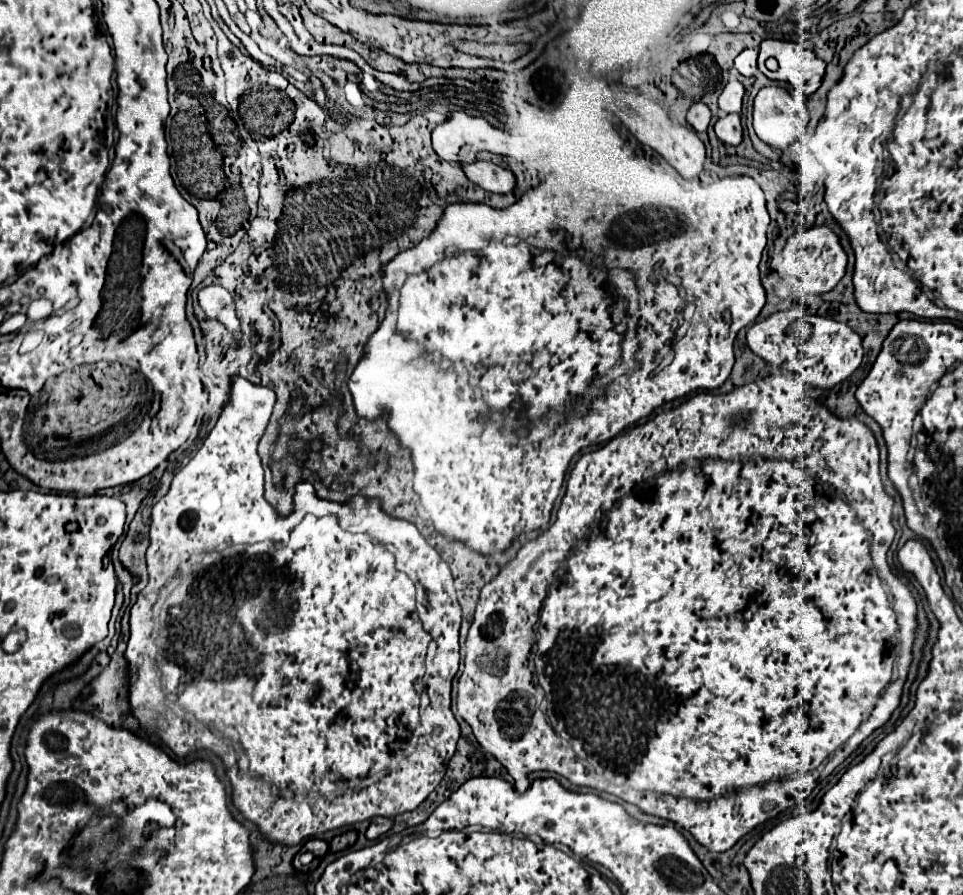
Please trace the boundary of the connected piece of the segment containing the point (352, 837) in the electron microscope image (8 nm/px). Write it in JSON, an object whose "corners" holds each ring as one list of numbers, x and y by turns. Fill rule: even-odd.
{"corners":[[354,831,342,833,342,835,338,835,338,837,334,837,334,839,330,841,330,851,334,851,334,853,336,853,336,851,344,851,344,849,352,847,354,841,356,841,356,833,354,833]]}

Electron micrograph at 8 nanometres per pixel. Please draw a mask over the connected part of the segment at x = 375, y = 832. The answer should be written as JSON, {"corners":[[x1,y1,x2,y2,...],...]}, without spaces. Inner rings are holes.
{"corners":[[374,817,366,829,366,839,374,841,378,837,382,837,388,829,392,827,392,819,386,819,386,817]]}

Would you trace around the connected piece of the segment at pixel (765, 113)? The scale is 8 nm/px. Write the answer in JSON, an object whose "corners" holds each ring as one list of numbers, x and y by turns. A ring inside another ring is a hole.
{"corners":[[768,85,764,89,758,91,758,95,754,97,754,131,760,137,760,141,764,141,766,145,774,147,774,149,788,149,792,143,800,141,806,133,808,127,808,109,802,103,794,103,792,95,780,87,780,85]]}

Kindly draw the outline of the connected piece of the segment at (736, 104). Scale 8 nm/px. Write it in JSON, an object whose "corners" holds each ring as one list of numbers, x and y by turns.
{"corners":[[732,79,726,83,722,95,718,97,718,107,724,113,740,113,742,109,742,97,744,97,744,87,738,79]]}

